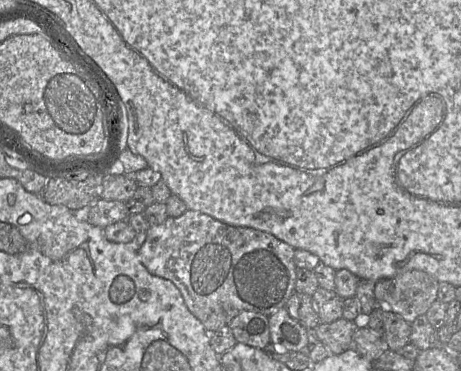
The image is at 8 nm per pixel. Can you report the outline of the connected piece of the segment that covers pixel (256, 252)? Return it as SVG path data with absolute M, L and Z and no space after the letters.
M187 209L179 217L168 216L162 224L151 225L137 254L151 274L176 285L189 311L210 334L228 326L243 311L269 317L286 307L296 292L294 251L270 233L228 225Z

